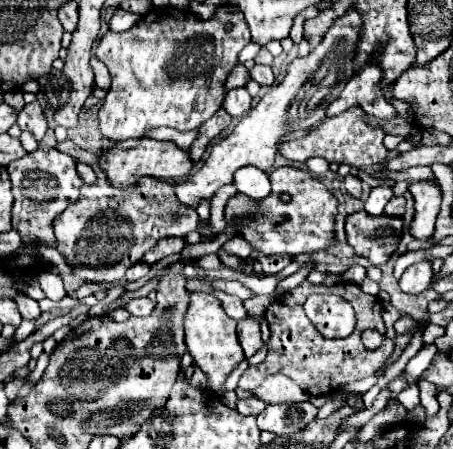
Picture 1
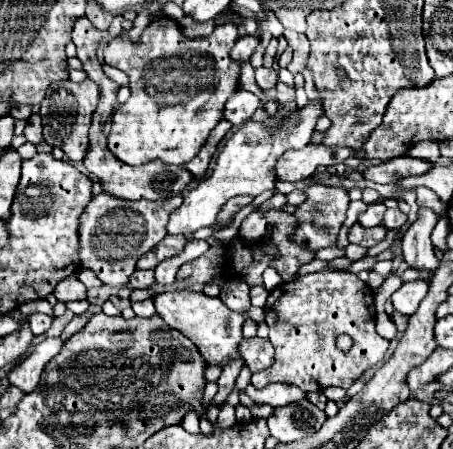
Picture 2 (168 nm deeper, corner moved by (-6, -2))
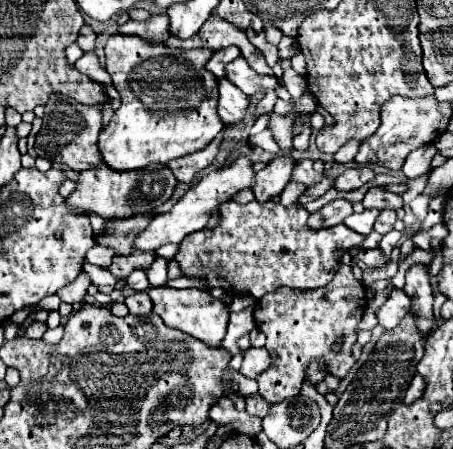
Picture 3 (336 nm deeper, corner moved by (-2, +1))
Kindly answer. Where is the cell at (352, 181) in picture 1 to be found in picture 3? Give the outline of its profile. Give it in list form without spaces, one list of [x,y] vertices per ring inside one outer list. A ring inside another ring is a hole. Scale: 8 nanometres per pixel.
[[[374,186],[374,188],[370,188],[368,190],[368,194],[366,194],[366,198],[364,198],[364,208],[368,208],[368,210],[384,210],[384,208],[388,208],[388,210],[400,210],[404,204],[402,204],[402,196],[398,196],[398,194],[392,194],[390,190],[386,190],[386,188],[378,188],[378,186]]]

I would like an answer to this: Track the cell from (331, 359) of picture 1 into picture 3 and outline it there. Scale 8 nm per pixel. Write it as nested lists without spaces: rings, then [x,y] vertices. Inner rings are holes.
[[[342,264],[338,268],[338,274],[334,274],[332,282],[324,288],[310,290],[306,294],[282,288],[260,298],[254,306],[254,322],[258,330],[266,334],[266,348],[278,354],[278,362],[256,378],[260,396],[270,404],[278,404],[286,398],[296,396],[302,382],[306,380],[306,366],[314,358],[324,358],[330,374],[344,378],[354,366],[350,352],[356,342],[356,326],[362,320],[366,304],[366,290],[362,282],[354,278],[352,266],[348,264]],[[338,340],[342,340],[340,350],[334,350]]]

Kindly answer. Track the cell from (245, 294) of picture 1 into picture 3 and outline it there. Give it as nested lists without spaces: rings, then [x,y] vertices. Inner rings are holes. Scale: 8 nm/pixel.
[[[240,156],[232,166],[228,168],[220,168],[212,174],[206,174],[200,182],[196,182],[174,206],[172,210],[158,214],[132,242],[134,250],[156,250],[160,246],[169,243],[180,244],[188,234],[198,232],[202,228],[206,228],[212,212],[216,210],[216,206],[220,206],[222,202],[232,200],[232,196],[242,190],[242,188],[250,188],[254,184],[254,170],[252,170],[252,162],[244,156]]]

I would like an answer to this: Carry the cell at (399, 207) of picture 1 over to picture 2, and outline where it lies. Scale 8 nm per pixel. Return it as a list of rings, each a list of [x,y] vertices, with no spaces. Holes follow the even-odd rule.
[[[388,209],[386,215],[384,215],[382,225],[384,225],[386,229],[400,229],[400,227],[406,223],[406,219],[408,219],[408,217],[406,217],[400,209]]]

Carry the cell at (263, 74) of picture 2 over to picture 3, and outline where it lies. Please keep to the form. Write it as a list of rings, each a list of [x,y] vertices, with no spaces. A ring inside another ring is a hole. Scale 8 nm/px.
[[[244,56],[236,58],[230,62],[230,66],[226,66],[226,78],[230,82],[234,82],[234,86],[238,86],[244,94],[252,96],[258,90],[272,90],[278,86],[277,79],[274,76],[260,76],[256,74],[248,62],[244,60]]]

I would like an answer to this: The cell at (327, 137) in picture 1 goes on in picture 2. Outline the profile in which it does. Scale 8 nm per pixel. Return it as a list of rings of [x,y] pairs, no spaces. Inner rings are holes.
[[[306,145],[306,149],[290,149],[286,151],[276,165],[276,177],[282,181],[304,181],[314,175],[318,165],[336,165],[346,157],[358,155],[356,149],[350,147],[328,147],[328,145]]]

